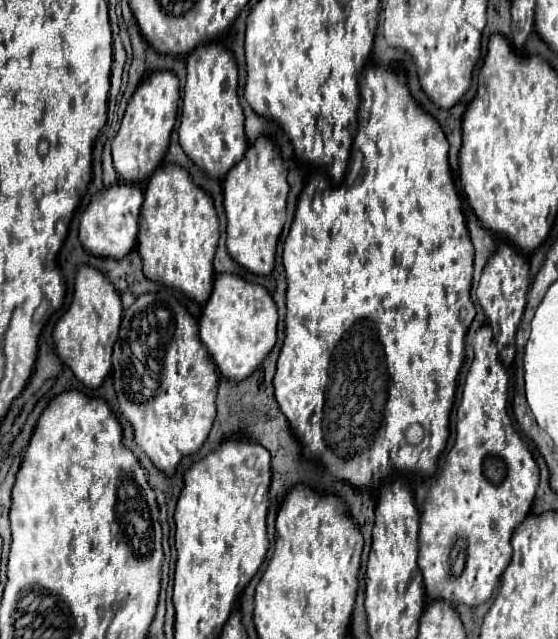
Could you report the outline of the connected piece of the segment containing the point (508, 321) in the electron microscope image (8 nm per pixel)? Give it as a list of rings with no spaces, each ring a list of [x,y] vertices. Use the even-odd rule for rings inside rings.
[[[499,244],[497,252],[489,258],[489,262],[483,268],[481,282],[477,288],[477,298],[483,306],[485,318],[493,330],[495,336],[495,348],[499,352],[499,358],[505,366],[513,364],[515,356],[515,332],[519,326],[519,320],[525,310],[525,298],[529,290],[529,264],[525,262],[525,256],[517,252],[511,244]]]

